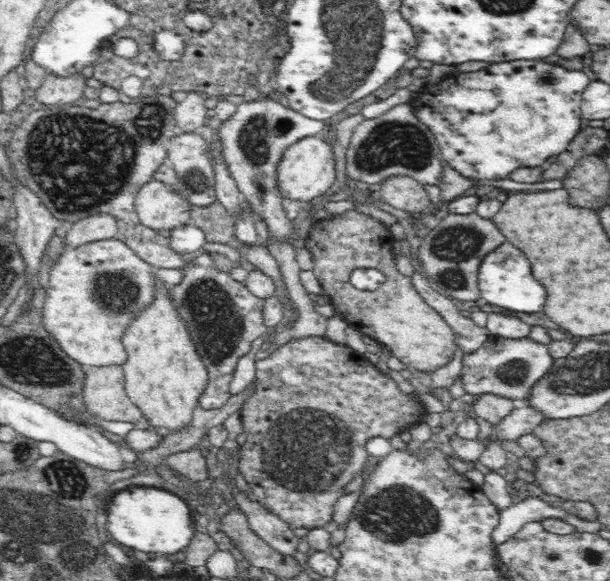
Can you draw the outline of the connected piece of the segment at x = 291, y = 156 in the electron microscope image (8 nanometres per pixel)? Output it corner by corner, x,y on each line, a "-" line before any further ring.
320,136
306,137
300,139
285,149
282,160
276,171
278,188
286,199
310,202
322,197
336,179
336,159
332,152
332,145

